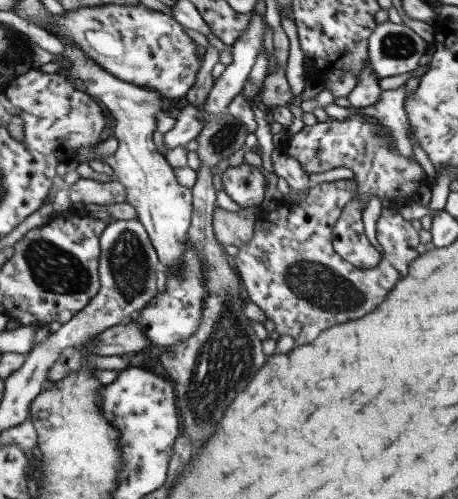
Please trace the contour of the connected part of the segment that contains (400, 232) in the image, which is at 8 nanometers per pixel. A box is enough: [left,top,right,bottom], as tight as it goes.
[234,179,419,344]

